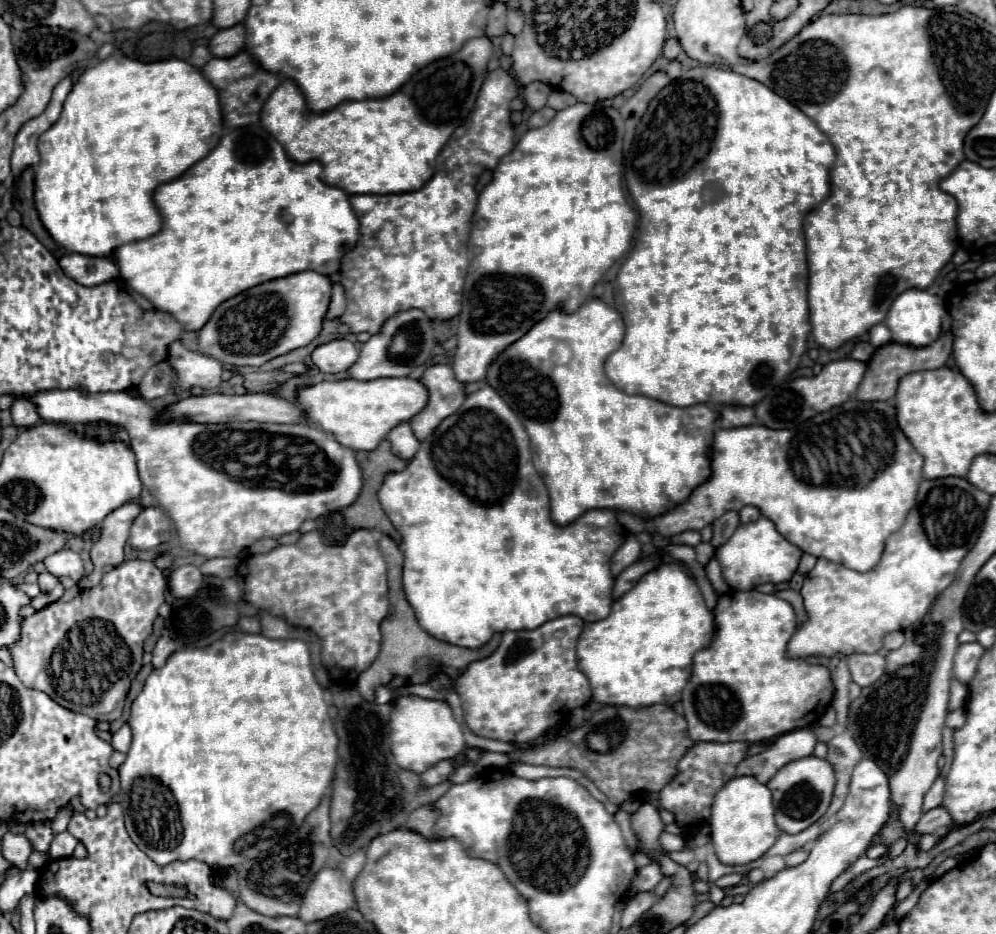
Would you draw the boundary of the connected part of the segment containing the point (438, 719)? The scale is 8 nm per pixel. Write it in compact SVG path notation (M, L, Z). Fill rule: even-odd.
M403 694L393 700L391 754L401 770L421 774L441 760L455 758L463 748L465 748L463 728L455 720L453 710L445 700L417 698L415 694Z

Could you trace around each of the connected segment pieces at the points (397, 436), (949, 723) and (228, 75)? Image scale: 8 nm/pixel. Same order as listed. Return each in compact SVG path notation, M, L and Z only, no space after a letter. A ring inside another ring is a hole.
M401 422L399 426L395 426L387 440L391 442L391 450L395 452L395 456L403 458L403 460L411 460L411 456L415 456L415 452L419 450L419 440L415 438L415 434L411 432L411 426L407 422Z
M955 710L955 712L947 714L947 720L945 720L947 728L959 730L963 724L965 724L965 710Z
M239 50L231 58L211 58L203 66L201 72L219 90L225 126L231 126L231 128L241 128L241 126L259 122L259 112L261 112L267 96L271 96L271 92L281 82L281 76L279 74L267 72L259 64L255 64L255 60L249 56L247 50Z

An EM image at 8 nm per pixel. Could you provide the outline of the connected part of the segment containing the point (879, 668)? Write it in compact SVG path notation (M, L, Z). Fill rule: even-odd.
M851 654L847 666L855 684L871 686L885 672L885 658L881 654Z

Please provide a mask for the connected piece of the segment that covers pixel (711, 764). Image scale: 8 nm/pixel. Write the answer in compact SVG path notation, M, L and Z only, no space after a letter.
M697 742L677 762L675 778L659 792L659 804L663 810L675 816L677 826L689 830L693 822L707 820L711 816L711 804L715 794L733 778L735 766L747 758L747 742Z

